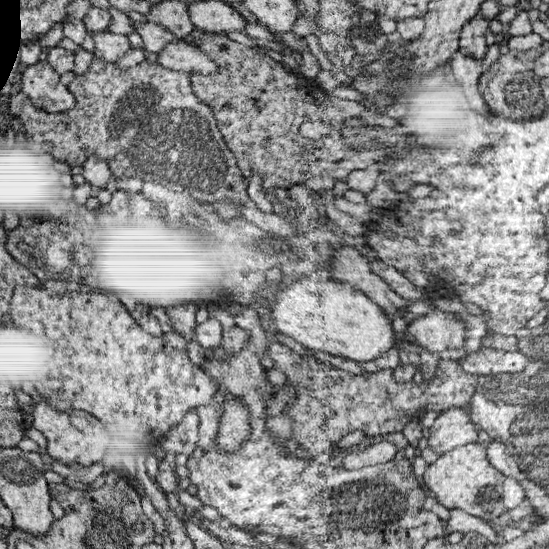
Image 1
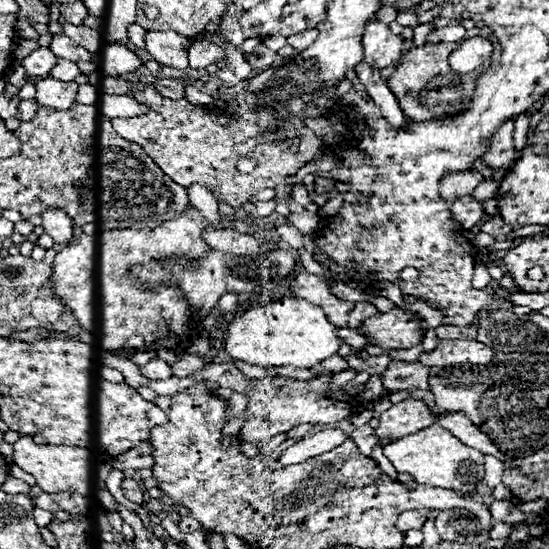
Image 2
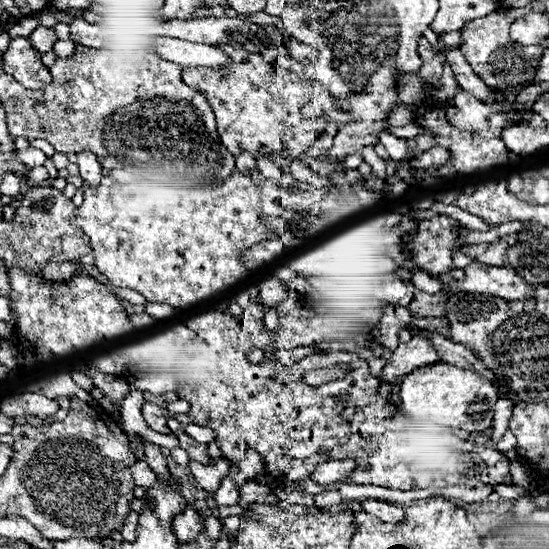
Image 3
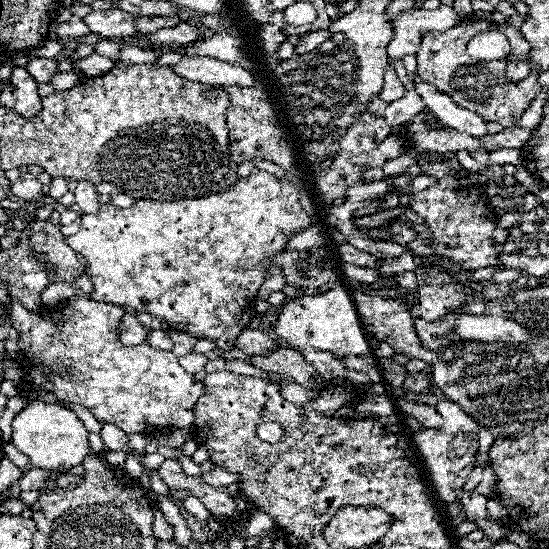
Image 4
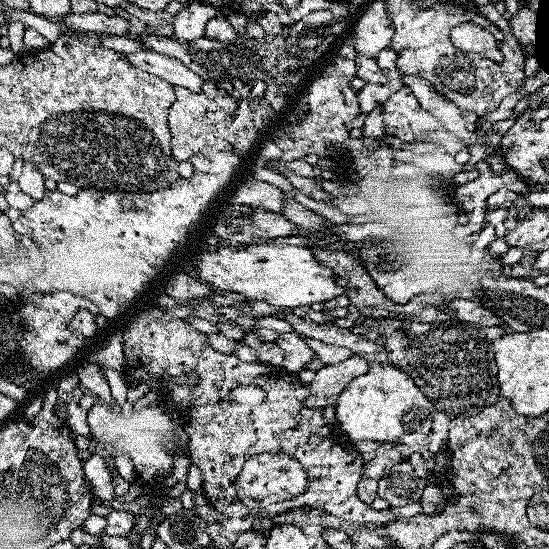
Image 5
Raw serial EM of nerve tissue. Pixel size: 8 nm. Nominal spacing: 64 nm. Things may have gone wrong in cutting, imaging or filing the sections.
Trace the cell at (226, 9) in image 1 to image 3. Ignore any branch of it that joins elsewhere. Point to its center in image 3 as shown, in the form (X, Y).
(180, 5)

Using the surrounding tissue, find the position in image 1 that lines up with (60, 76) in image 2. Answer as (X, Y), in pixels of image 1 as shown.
(119, 33)

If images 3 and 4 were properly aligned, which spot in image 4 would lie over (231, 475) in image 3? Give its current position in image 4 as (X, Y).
(246, 517)

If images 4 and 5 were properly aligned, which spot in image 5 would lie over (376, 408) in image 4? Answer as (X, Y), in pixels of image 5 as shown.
(296, 360)

